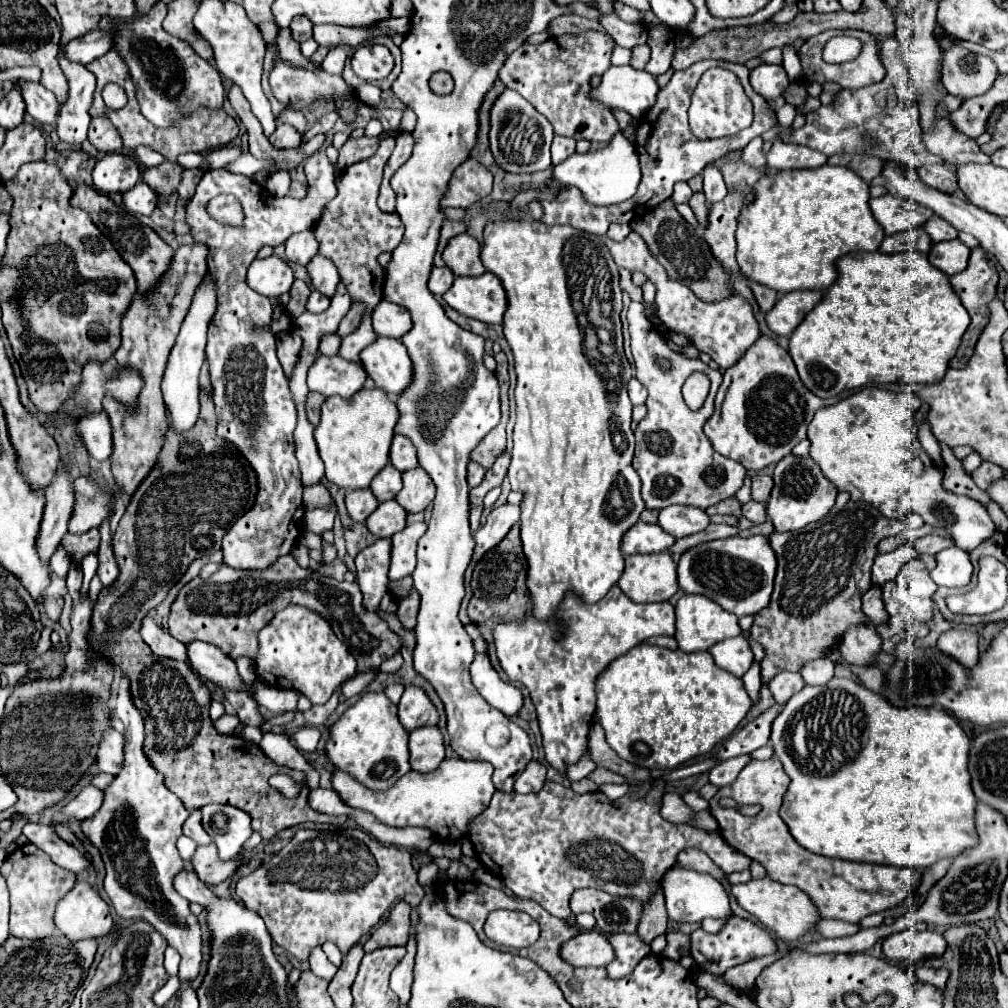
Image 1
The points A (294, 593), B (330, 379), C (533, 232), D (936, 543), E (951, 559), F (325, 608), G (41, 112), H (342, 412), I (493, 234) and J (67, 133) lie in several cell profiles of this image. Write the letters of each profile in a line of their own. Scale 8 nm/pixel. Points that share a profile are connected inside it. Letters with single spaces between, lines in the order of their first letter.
A F
B
C I
D
E
G
H
J

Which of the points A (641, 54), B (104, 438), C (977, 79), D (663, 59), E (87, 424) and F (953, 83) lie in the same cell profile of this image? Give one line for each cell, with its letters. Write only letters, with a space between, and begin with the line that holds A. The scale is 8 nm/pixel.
A
B E
C F
D

